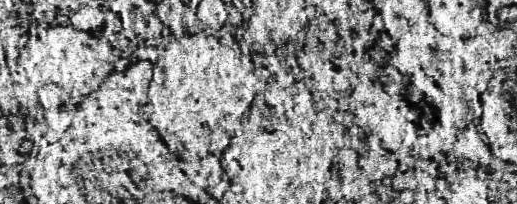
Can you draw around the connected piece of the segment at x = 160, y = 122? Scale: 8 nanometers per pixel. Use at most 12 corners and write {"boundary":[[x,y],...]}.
{"boundary":[[168,43],[142,111],[170,153],[220,153],[250,113],[252,59]]}

